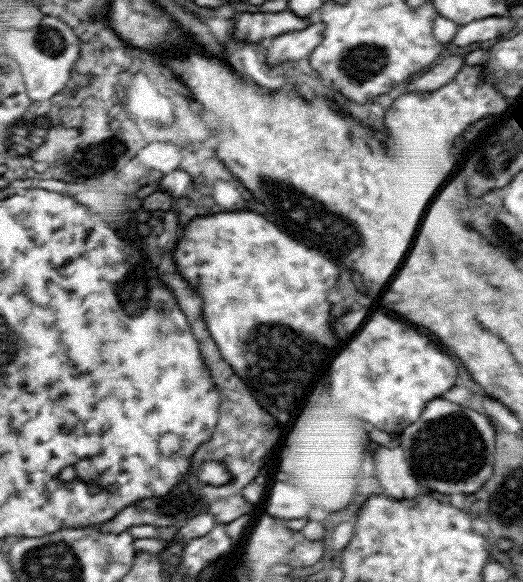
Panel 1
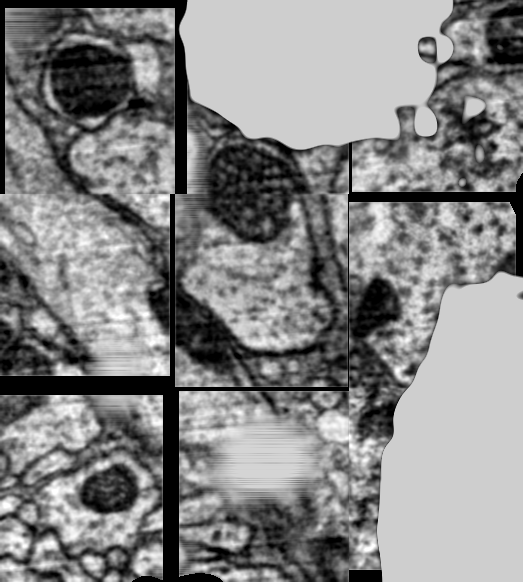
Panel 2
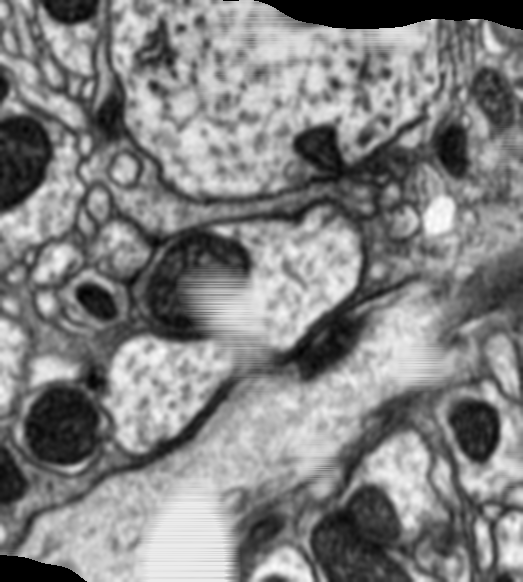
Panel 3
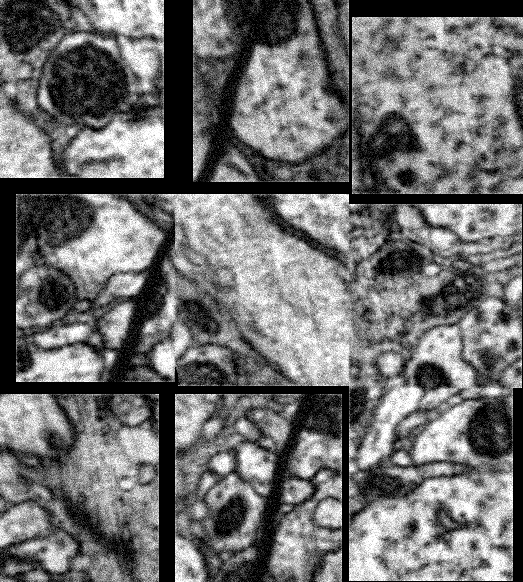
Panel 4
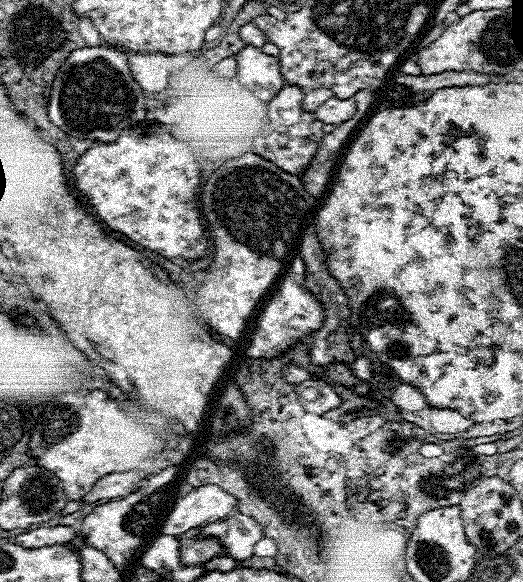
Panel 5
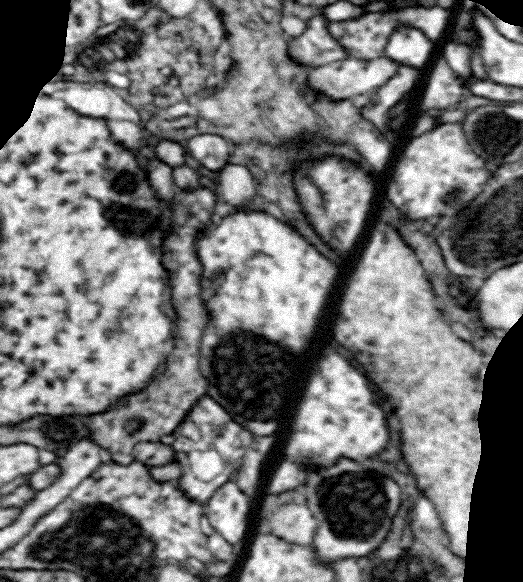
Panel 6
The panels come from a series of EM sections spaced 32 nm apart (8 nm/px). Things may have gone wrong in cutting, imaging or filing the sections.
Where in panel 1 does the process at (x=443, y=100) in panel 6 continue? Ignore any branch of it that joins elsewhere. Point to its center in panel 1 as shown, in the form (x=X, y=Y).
(x=369, y=44)

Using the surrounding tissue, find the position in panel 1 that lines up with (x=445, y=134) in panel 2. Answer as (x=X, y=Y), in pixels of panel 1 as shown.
(x=107, y=461)

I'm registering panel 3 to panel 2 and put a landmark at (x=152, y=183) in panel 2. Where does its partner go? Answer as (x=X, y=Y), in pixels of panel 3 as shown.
(x=174, y=373)

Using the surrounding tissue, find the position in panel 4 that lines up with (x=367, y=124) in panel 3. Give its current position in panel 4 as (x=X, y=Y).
(x=421, y=180)

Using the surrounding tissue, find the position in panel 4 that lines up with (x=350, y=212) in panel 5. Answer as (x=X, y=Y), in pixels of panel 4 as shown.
(x=360, y=40)

